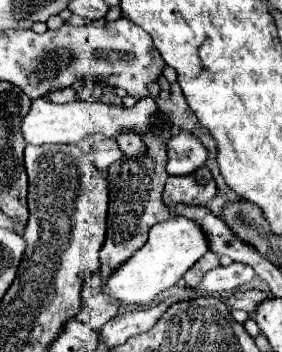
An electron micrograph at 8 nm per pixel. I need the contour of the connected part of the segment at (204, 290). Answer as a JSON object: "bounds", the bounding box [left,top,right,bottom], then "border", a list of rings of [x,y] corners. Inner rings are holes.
{"bounds":[188,262,254,296],"border":[[[232,262],[230,266],[218,266],[214,270],[210,270],[202,282],[196,288],[188,288],[190,292],[198,294],[198,296],[214,296],[214,294],[230,294],[236,288],[240,288],[242,284],[248,284],[254,278],[254,270],[246,264],[240,262]]]}

